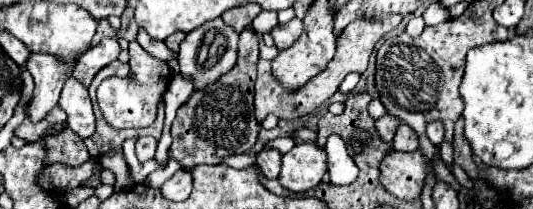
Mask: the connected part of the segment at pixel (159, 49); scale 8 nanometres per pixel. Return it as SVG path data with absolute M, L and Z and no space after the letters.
M139 28L137 42L139 42L139 44L141 44L141 46L151 54L151 56L155 56L155 58L159 58L159 60L169 62L169 60L177 58L177 52L173 52L171 48L167 48L165 42L155 42L153 38L149 38L149 34L147 34L143 28Z

